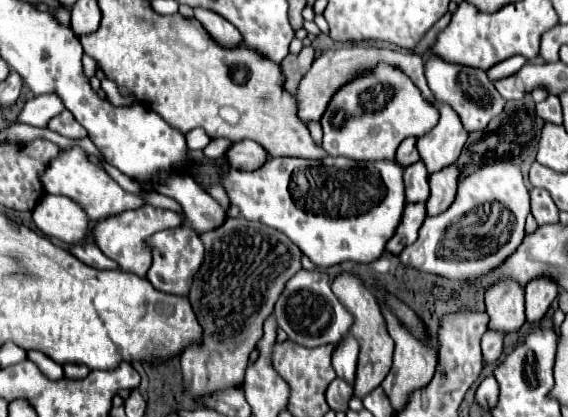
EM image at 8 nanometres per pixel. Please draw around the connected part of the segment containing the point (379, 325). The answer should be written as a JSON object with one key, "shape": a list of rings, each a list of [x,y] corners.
{"shape":[[[339,275],[333,283],[331,283],[333,293],[337,295],[337,299],[343,303],[343,307],[353,315],[353,325],[349,329],[349,333],[359,341],[359,363],[357,363],[357,373],[355,373],[355,389],[353,393],[363,399],[365,395],[369,395],[373,389],[377,389],[381,385],[381,381],[387,377],[389,369],[391,369],[391,355],[393,355],[393,339],[387,333],[385,327],[385,319],[381,315],[381,309],[377,305],[377,299],[373,297],[373,293],[355,277],[351,275]]]}

